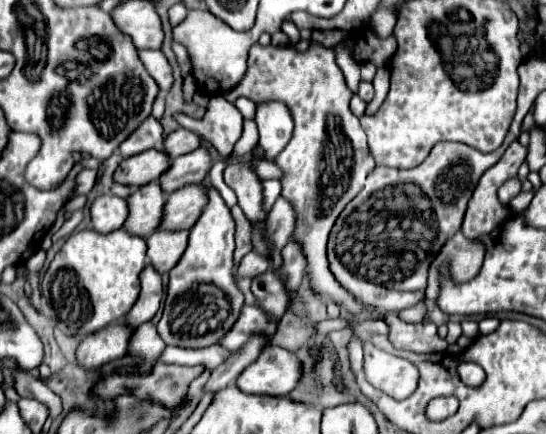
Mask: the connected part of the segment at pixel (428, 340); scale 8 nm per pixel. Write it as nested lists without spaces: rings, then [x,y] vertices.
[[[388,312],[382,316],[388,324],[388,340],[398,350],[412,350],[412,352],[446,352],[446,340],[438,336],[438,328],[434,322],[422,324],[408,324],[396,316],[396,312]]]

